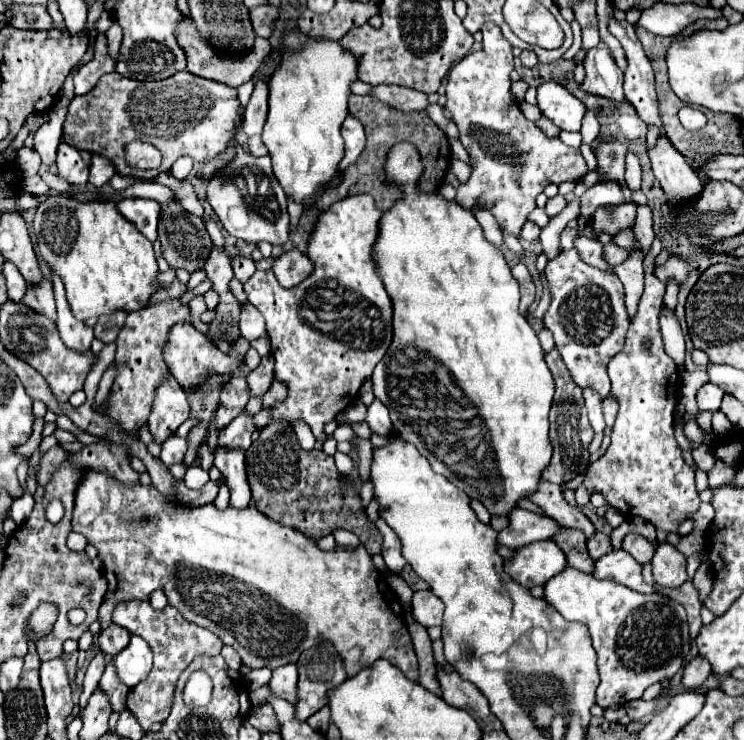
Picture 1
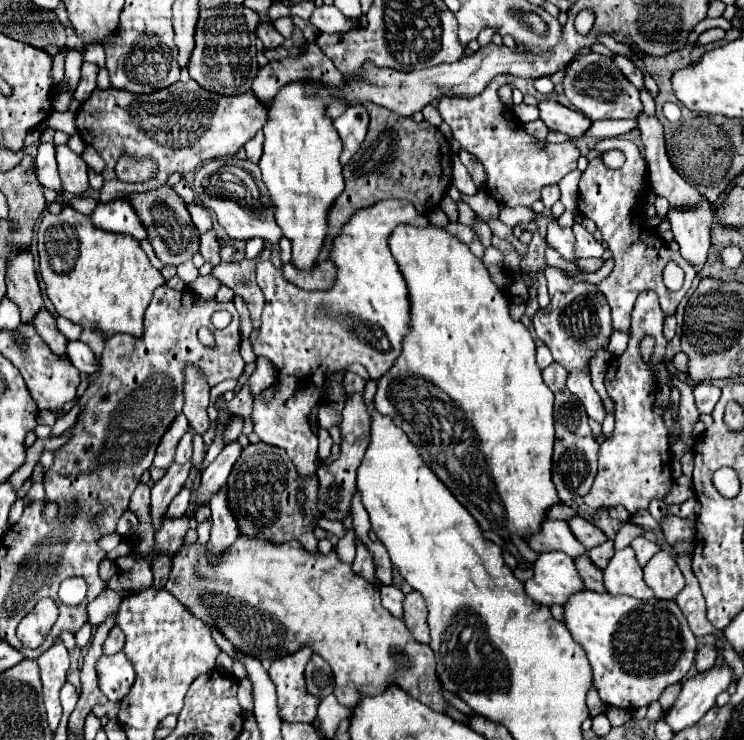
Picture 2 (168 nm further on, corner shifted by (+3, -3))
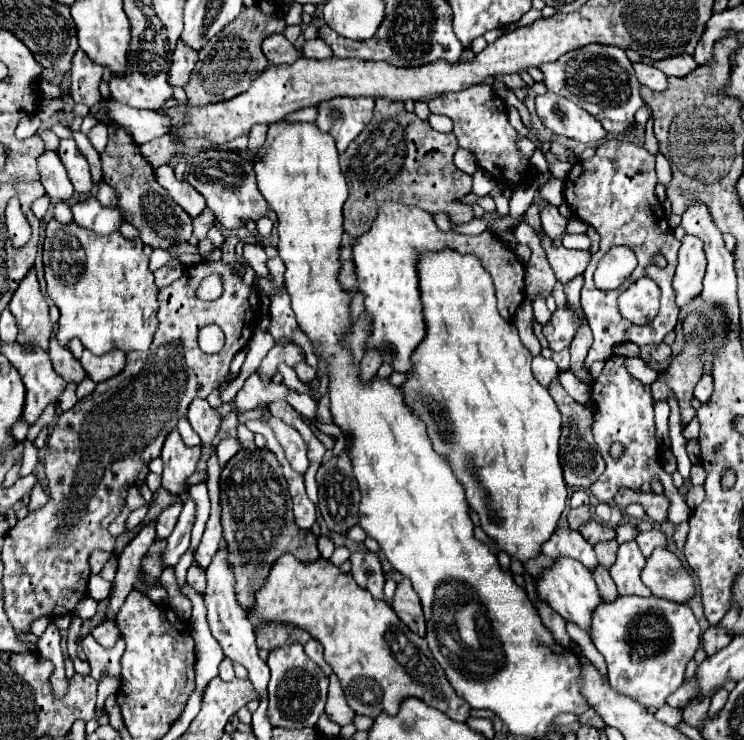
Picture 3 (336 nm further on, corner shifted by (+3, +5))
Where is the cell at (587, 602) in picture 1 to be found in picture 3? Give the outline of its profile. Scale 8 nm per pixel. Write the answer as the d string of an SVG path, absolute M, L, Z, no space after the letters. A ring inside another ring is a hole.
M618 596L614 602L602 600L602 604L596 606L590 622L590 638L596 650L606 658L610 688L614 688L614 692L618 694L634 698L646 708L660 708L666 704L666 698L680 688L684 680L686 664L692 660L700 644L700 626L686 604L664 600L658 596Z

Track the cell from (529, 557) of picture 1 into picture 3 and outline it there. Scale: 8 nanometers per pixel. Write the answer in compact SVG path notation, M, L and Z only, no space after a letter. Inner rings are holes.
M558 556L550 568L546 568L536 578L536 594L540 600L548 602L564 620L576 622L580 628L588 630L588 622L592 618L594 608L600 604L600 594L594 584L594 578L588 568L584 568L578 560L572 560L568 556Z

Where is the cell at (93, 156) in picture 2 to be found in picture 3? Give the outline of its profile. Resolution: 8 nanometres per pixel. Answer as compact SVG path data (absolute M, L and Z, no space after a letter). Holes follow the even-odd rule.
M96 124L90 132L88 132L88 140L92 142L92 146L96 148L98 154L104 152L106 144L108 144L108 128L106 124Z

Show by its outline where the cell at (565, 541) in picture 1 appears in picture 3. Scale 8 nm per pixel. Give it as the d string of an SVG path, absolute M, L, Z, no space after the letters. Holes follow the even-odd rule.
M596 566L596 570L592 570L592 576L594 576L596 586L598 586L598 590L600 590L600 596L602 596L604 600L614 600L614 598L618 596L616 584L614 584L610 572L608 572L604 566Z

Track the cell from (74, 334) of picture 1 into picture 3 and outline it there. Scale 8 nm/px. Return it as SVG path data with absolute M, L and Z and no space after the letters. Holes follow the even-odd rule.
M84 348L80 364L94 382L102 382L124 368L124 356L124 352L106 352L104 356L92 356L92 352Z

